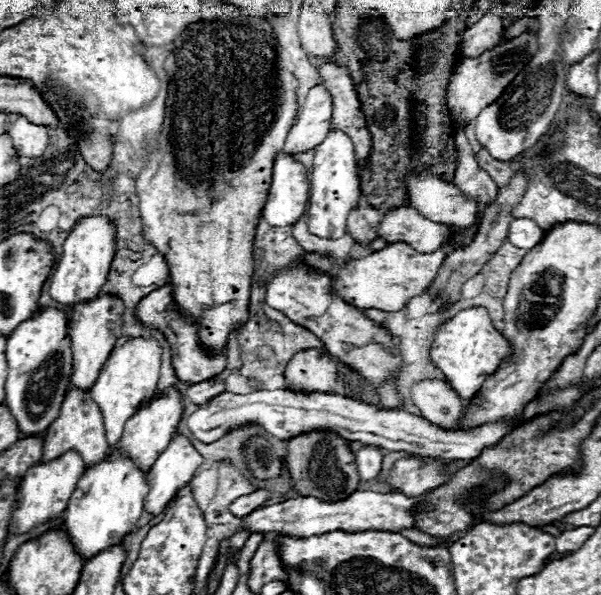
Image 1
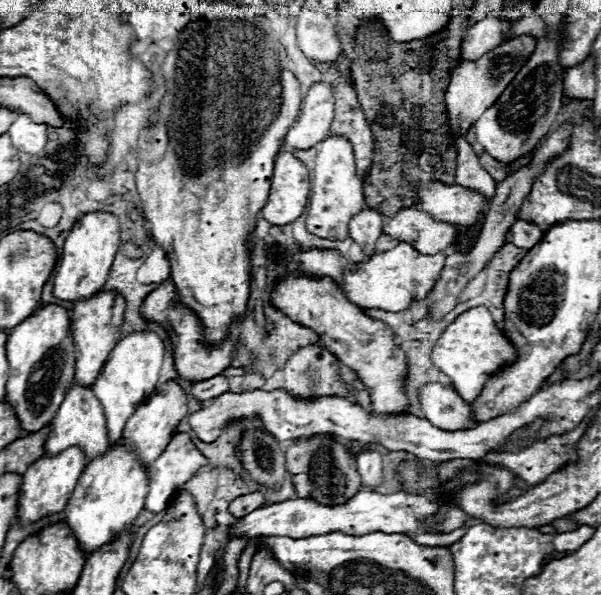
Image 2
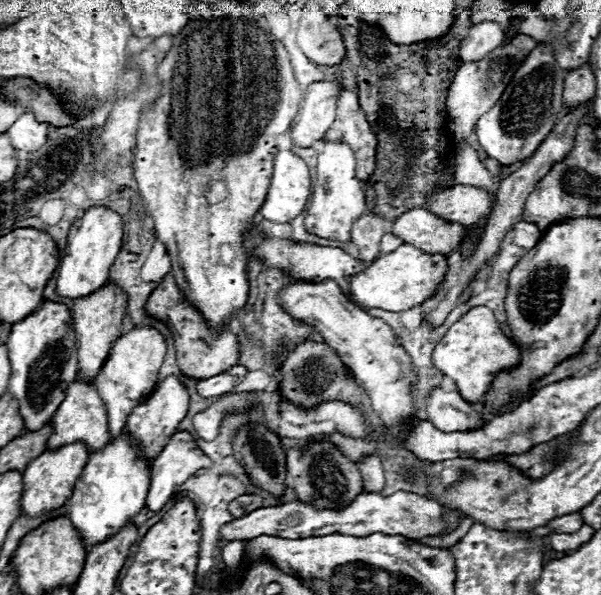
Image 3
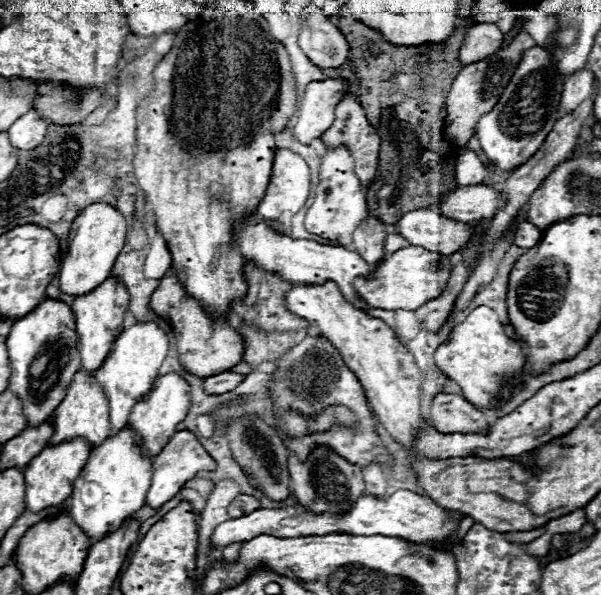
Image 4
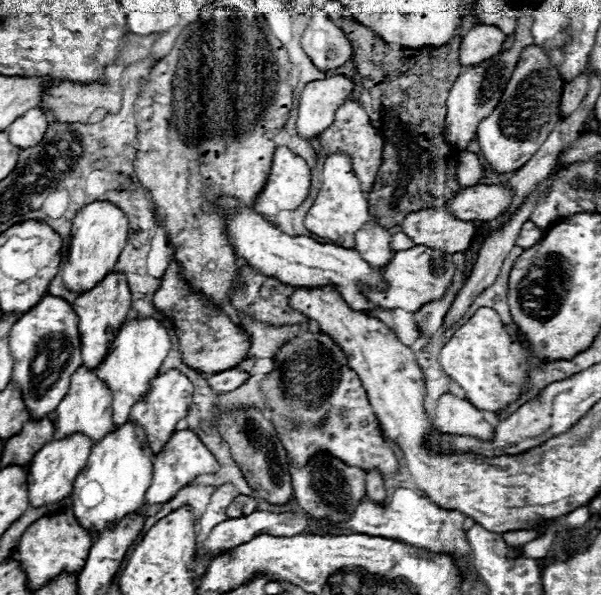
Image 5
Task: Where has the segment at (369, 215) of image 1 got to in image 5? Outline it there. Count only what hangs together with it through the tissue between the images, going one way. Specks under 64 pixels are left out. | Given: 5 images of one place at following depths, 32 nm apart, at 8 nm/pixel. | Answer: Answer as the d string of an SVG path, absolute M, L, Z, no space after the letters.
M368 222L360 232L356 232L356 250L358 254L374 268L384 268L390 258L396 254L390 250L390 238L394 232L384 230L376 222Z

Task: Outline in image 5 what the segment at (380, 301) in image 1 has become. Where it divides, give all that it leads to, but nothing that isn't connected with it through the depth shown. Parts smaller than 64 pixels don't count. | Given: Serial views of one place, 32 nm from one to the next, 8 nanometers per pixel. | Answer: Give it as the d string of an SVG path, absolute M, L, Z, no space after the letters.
M414 246L410 250L400 250L394 254L390 264L380 270L380 274L388 280L388 292L372 292L368 290L368 298L388 310L402 308L408 312L416 312L428 302L442 300L448 286L452 284L452 278L456 274L456 264L452 260L452 254L446 254L442 250L432 250L426 246Z

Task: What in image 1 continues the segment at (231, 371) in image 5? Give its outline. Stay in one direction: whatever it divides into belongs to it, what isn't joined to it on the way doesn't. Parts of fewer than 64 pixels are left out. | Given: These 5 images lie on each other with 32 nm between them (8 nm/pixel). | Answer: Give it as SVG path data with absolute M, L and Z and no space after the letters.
M204 380L204 382L198 382L198 384L192 384L186 392L188 400L192 400L194 404L204 404L208 400L212 400L214 396L222 394L226 390L224 386L224 380Z

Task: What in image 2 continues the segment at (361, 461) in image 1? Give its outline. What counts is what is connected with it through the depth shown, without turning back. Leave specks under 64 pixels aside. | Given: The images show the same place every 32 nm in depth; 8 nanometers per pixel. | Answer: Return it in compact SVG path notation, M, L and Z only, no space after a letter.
M372 450L372 452L360 452L358 456L358 472L362 476L362 484L368 488L378 488L384 482L382 476L382 456Z

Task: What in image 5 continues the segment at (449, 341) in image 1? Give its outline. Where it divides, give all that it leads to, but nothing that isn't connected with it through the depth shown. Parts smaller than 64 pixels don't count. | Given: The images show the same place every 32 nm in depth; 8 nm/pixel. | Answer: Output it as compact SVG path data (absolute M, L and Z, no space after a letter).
M480 308L466 324L462 324L454 338L442 348L440 364L444 372L466 390L466 398L478 410L484 412L504 412L512 402L520 398L522 392L530 390L532 382L528 376L526 362L528 350L522 348L520 340L510 336L498 312L492 308Z

